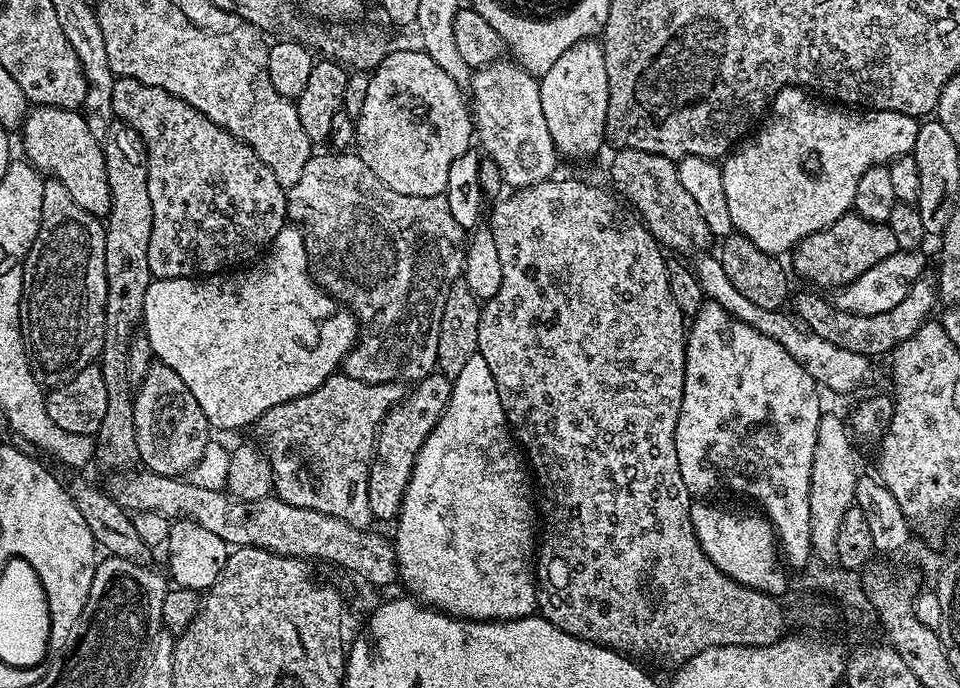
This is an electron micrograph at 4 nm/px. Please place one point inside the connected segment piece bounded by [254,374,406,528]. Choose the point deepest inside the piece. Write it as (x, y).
(320, 446)

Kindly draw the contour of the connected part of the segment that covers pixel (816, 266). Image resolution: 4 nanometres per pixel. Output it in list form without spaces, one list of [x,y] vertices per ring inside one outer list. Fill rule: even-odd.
[[[849,214],[838,218],[838,222],[823,228],[821,232],[802,238],[802,242],[797,244],[791,253],[790,259],[797,274],[812,283],[809,285],[820,290],[835,290],[858,278],[858,274],[870,270],[870,266],[882,262],[882,258],[890,258],[890,254],[897,250],[894,234],[887,223],[876,223],[860,215]]]

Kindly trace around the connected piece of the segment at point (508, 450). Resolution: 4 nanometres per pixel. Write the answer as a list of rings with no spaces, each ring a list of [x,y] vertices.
[[[479,354],[474,358],[470,358],[466,362],[466,366],[462,369],[462,374],[458,374],[452,380],[452,397],[446,406],[446,410],[442,414],[442,418],[438,422],[438,426],[434,426],[434,430],[430,430],[430,438],[426,438],[426,442],[422,444],[422,450],[418,452],[418,458],[414,464],[414,470],[410,476],[410,482],[406,486],[406,494],[402,498],[402,506],[400,514],[394,521],[396,527],[396,536],[394,535],[394,543],[396,545],[396,562],[399,571],[402,573],[402,584],[409,588],[413,597],[419,598],[423,603],[439,608],[441,612],[446,612],[450,616],[455,616],[461,620],[517,620],[523,616],[531,616],[537,611],[536,593],[538,591],[538,581],[536,578],[536,570],[534,567],[534,553],[538,548],[538,508],[536,512],[536,504],[532,501],[532,484],[534,488],[534,480],[530,475],[529,465],[526,463],[525,457],[522,455],[521,449],[518,447],[517,441],[514,439],[513,433],[510,431],[508,416],[504,412],[502,406],[502,398],[498,394],[498,386],[494,382],[494,374],[490,374],[490,365],[486,362],[486,358],[482,358]]]

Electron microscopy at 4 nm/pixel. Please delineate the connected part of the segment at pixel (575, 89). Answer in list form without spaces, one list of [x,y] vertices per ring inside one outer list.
[[[593,38],[583,40],[546,74],[539,77],[542,114],[546,114],[546,126],[550,130],[556,151],[564,156],[592,156],[603,144],[606,144],[604,127],[606,126],[606,106],[608,105],[608,83],[606,82],[606,54],[603,43]]]

